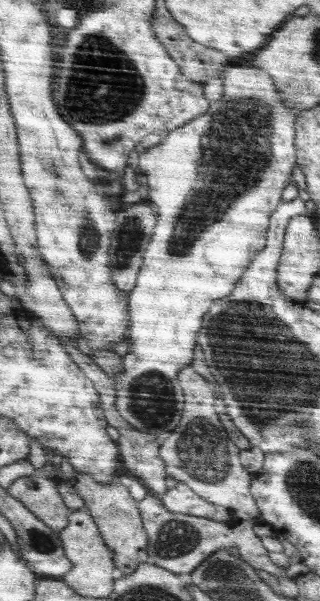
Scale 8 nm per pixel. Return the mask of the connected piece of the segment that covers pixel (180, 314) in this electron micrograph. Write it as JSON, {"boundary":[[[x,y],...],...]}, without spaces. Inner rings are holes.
{"boundary":[[[247,60],[233,61],[224,69],[221,74],[223,80],[223,95],[219,102],[213,102],[211,108],[202,117],[195,118],[194,121],[187,122],[180,129],[174,130],[162,139],[161,143],[139,152],[140,176],[145,181],[145,190],[149,193],[148,200],[157,210],[157,226],[147,249],[143,254],[143,263],[137,274],[137,281],[134,288],[128,293],[128,310],[131,313],[131,325],[128,326],[128,353],[122,359],[122,373],[116,375],[111,380],[116,396],[116,410],[129,422],[136,430],[153,434],[160,443],[163,443],[169,434],[178,426],[179,420],[183,414],[183,407],[186,405],[186,396],[183,395],[182,387],[179,385],[179,374],[191,366],[194,356],[194,348],[198,344],[198,332],[203,329],[203,317],[208,313],[208,308],[212,306],[210,300],[224,298],[232,292],[234,284],[240,280],[244,274],[242,268],[246,268],[252,258],[256,256],[254,252],[262,250],[267,242],[267,237],[272,233],[271,214],[275,212],[282,201],[283,190],[291,184],[291,178],[294,176],[294,168],[297,166],[298,155],[295,150],[295,141],[297,138],[296,122],[302,115],[302,110],[291,110],[284,108],[280,104],[278,92],[276,92],[275,82],[271,76],[248,64]]]}

